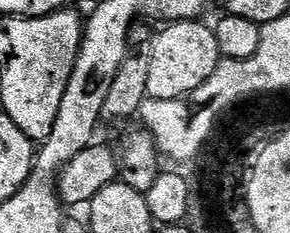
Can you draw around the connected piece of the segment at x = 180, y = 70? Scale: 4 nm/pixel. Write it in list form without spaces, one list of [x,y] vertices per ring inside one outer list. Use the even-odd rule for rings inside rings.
[[[185,20],[165,25],[164,31],[157,33],[152,40],[150,52],[150,76],[146,88],[150,98],[158,100],[178,100],[186,97],[194,88],[202,88],[222,61],[218,48],[216,31],[211,25],[203,26],[200,20]]]

